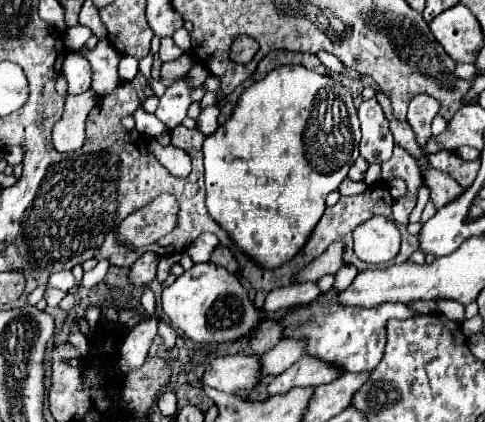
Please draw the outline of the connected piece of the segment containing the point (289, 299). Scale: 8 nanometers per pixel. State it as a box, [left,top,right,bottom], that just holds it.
[265,282,318,312]

